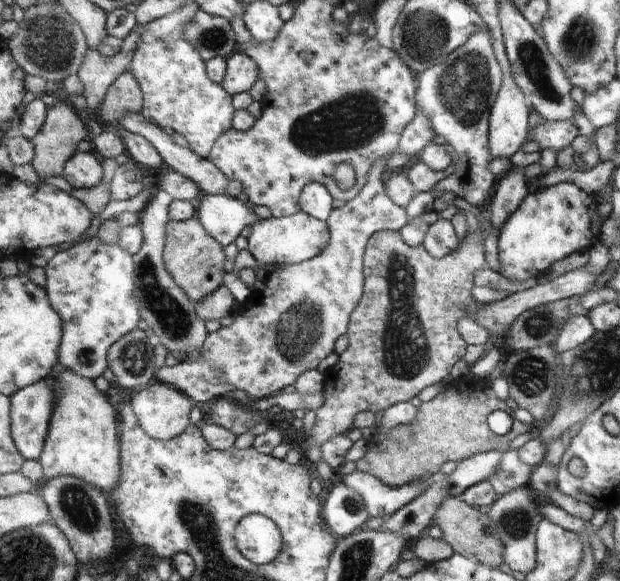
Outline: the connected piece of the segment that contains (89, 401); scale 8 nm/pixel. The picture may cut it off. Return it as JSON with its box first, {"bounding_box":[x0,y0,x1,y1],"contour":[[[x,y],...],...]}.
{"bounding_box":[41,362,123,503],"contour":[[[62,362],[45,380],[54,395],[54,416],[41,461],[48,478],[78,476],[100,488],[113,503],[114,492],[122,483],[123,438],[118,432],[119,411],[110,404],[106,393],[98,390],[93,379],[80,376]]]}

